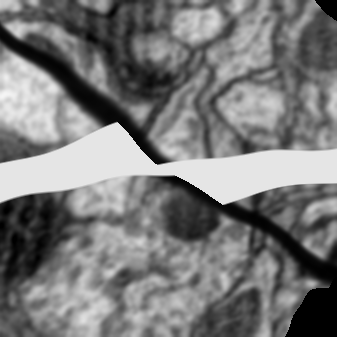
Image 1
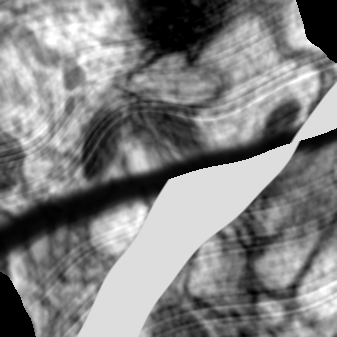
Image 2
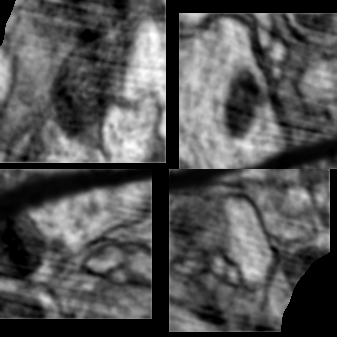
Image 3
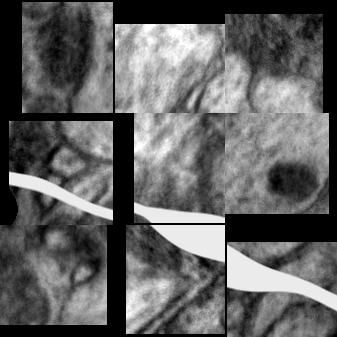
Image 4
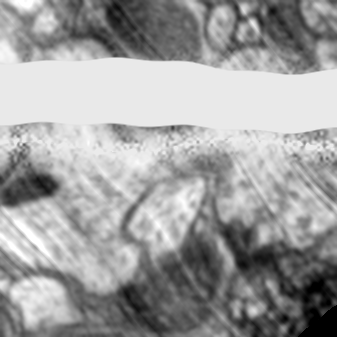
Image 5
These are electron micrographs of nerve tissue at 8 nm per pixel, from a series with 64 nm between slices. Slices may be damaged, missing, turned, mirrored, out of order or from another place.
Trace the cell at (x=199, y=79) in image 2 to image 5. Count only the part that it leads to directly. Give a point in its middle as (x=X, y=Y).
(x=171, y=208)

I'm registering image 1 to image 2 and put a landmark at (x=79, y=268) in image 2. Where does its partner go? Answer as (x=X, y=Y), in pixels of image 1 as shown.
(x=317, y=135)

